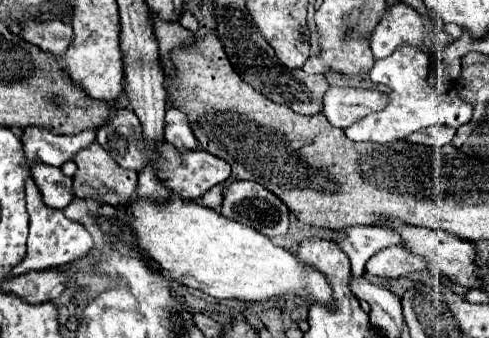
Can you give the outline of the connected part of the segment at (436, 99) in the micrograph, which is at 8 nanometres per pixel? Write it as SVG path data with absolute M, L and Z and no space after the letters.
M399 47L399 51L395 51L391 57L385 57L385 59L379 59L375 61L373 69L371 69L371 81L373 83L381 83L381 85L387 85L391 91L389 91L389 103L383 111L377 111L377 113L371 113L363 119L359 119L357 123L353 123L351 127L345 129L345 135L351 139L351 141L373 141L373 143L389 143L389 141L397 141L397 139L405 139L407 135L411 135L413 131L419 131L419 129L425 129L425 127L431 127L431 125L451 125L453 129L459 129L461 125L469 123L471 117L473 117L473 105L463 101L459 97L459 89L455 83L449 81L449 91L441 91L437 87L439 83L439 65L437 61L423 53L423 51L415 51L415 47Z

